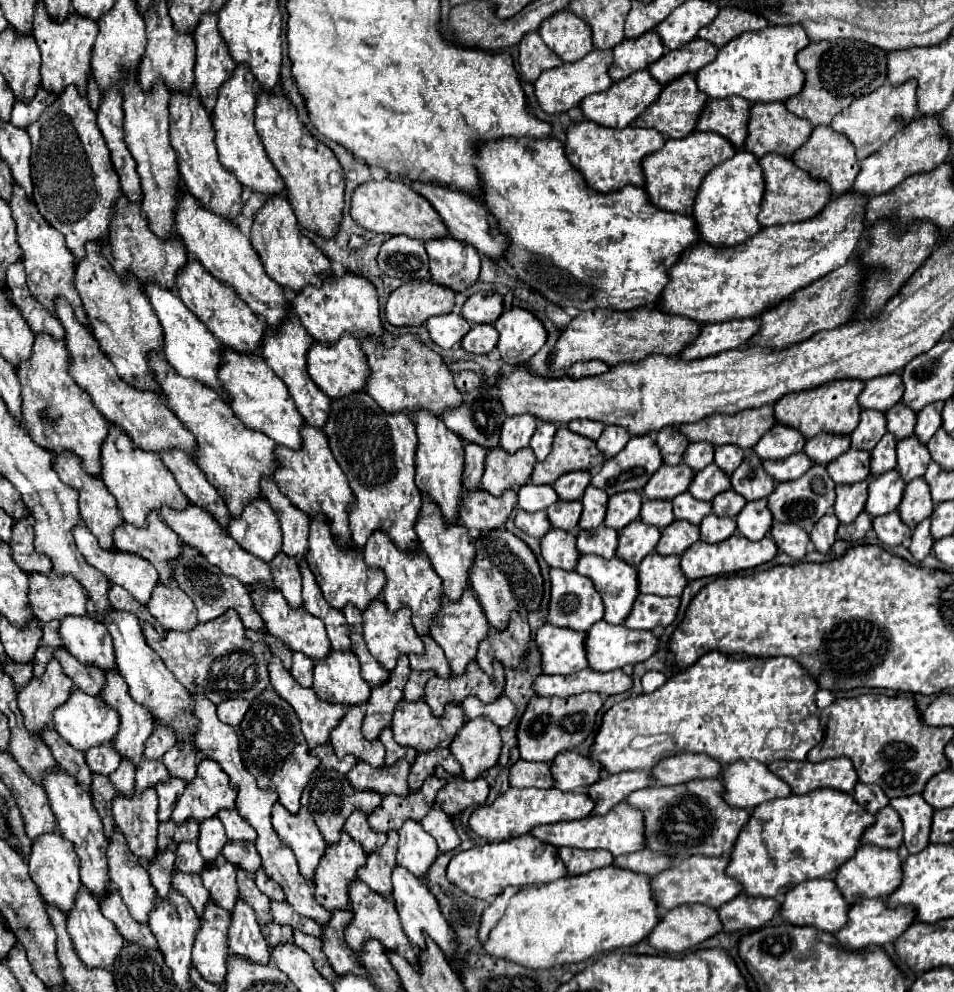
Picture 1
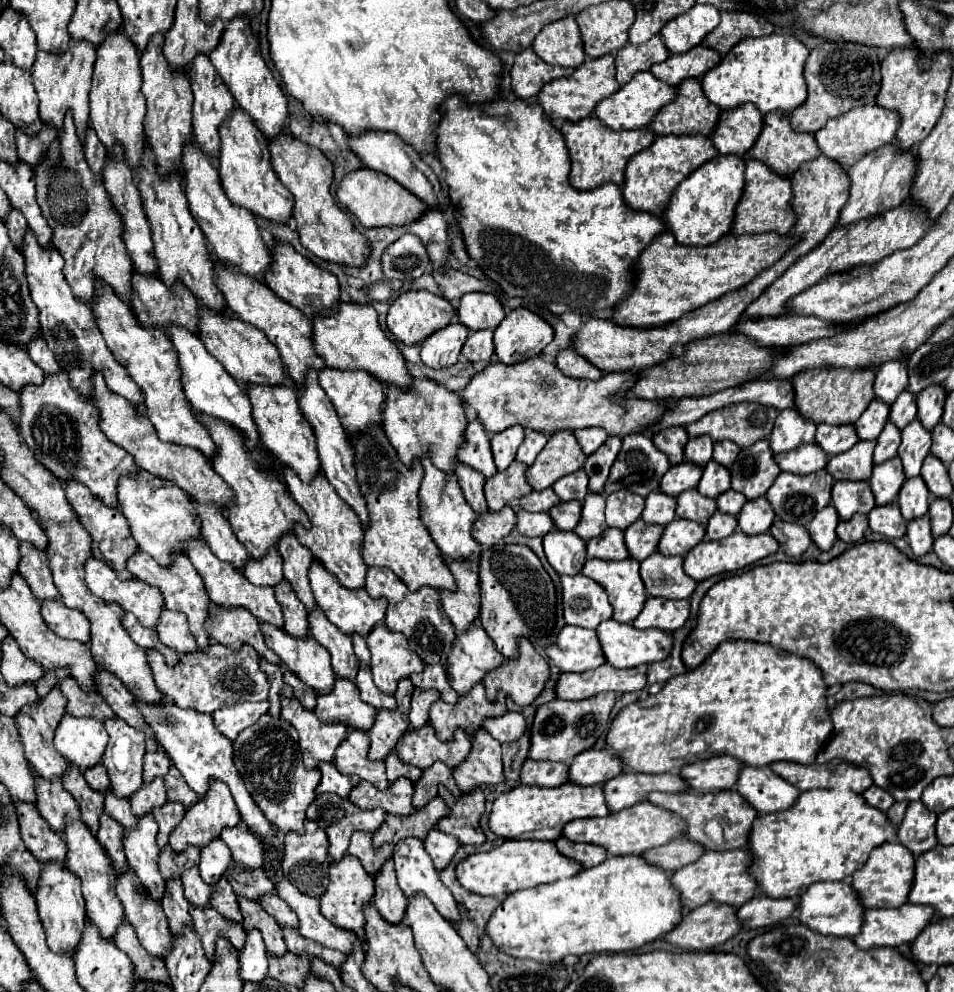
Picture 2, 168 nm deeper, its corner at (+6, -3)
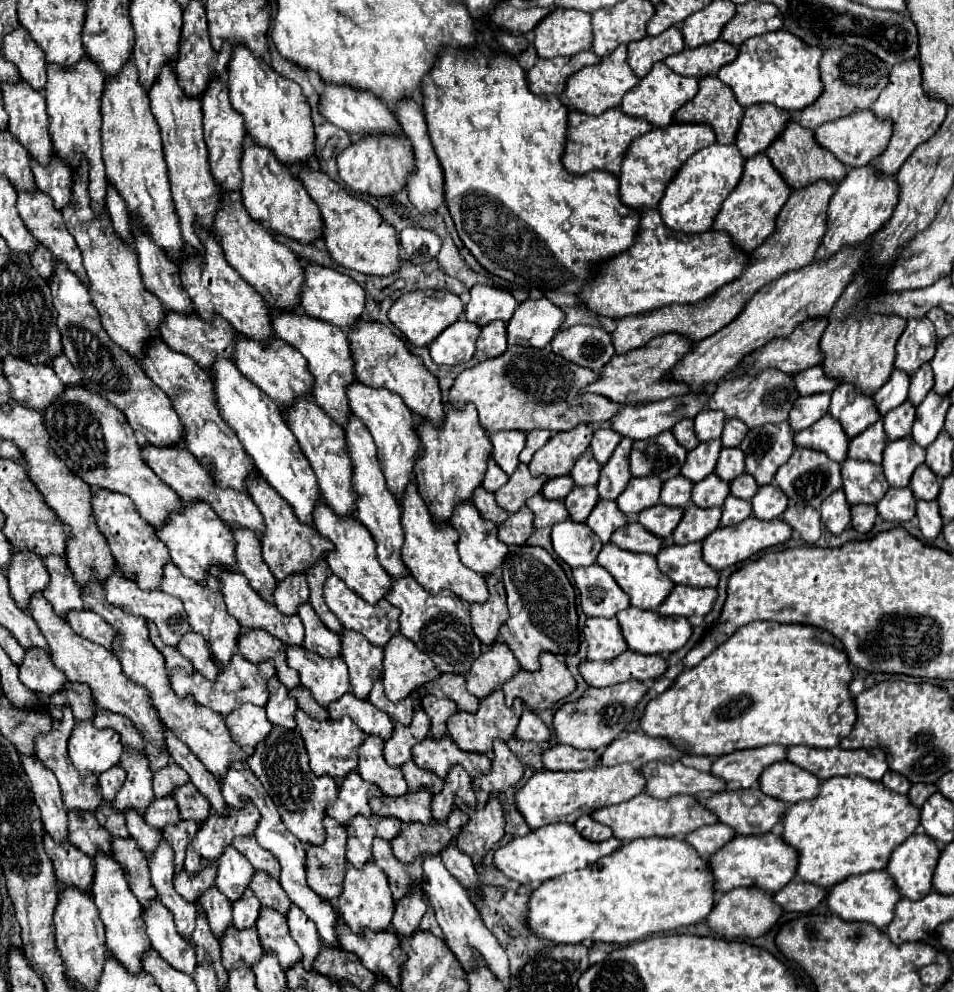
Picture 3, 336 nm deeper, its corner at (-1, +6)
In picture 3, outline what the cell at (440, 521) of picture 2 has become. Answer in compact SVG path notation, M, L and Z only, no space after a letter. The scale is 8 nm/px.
M469 500L455 506L451 524L459 532L457 552L461 562L483 576L493 574L507 554L507 546L497 540L497 526L485 520Z

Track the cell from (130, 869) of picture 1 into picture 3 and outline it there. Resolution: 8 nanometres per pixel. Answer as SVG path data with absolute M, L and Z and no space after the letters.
M151 900L149 906L143 908L143 920L147 924L151 946L159 956L177 970L191 974L197 964L195 948L183 934L179 934L171 910L167 910L159 900Z

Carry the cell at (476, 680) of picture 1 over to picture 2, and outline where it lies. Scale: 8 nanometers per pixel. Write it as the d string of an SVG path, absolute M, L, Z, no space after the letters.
M476 685L468 695L460 697L458 705L448 705L444 701L436 701L430 709L430 725L436 729L440 741L452 741L456 729L464 729L474 735L482 729L484 721L490 717L504 715L506 695L498 693L496 703L490 703L484 693L484 685Z

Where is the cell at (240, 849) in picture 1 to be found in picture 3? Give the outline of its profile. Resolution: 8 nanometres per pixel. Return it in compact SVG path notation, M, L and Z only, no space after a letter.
M255 870L249 890L253 890L253 894L259 898L261 904L267 904L267 908L279 910L281 914L285 914L287 904L291 904L289 896L283 892L281 884L275 878L271 878L267 872Z

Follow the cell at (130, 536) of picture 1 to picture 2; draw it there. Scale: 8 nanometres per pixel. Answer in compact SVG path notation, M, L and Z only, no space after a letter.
M136 553L128 559L128 571L132 571L132 575L136 575L136 579L152 585L152 587L158 587L160 593L164 595L166 599L166 609L170 611L180 611L188 617L188 623L190 623L190 629L198 641L198 647L200 649L208 649L210 645L210 637L208 637L208 631L204 627L206 619L208 619L208 611L210 611L210 597L204 589L204 581L202 577L196 573L196 569L192 567L190 559L186 555L180 555L176 557L176 563L170 567L160 567L156 561L152 561L152 557L148 557L146 553Z

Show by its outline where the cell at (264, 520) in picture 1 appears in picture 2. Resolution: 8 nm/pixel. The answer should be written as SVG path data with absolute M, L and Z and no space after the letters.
M270 549L262 561L250 561L244 577L258 587L274 587L282 581L282 559L276 549Z

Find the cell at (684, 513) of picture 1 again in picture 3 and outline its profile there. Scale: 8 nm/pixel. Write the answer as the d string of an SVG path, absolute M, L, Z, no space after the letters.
M711 474L701 482L693 484L691 502L697 504L699 508L715 508L721 506L727 496L729 496L729 484L719 480L715 474Z

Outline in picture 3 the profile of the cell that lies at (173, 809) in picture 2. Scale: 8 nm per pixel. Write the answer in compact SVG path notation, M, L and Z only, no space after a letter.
M179 820L179 824L165 826L165 832L167 832L167 842L175 852L175 868L179 870L183 868L183 848L187 846L187 840L195 836L197 824L193 820Z

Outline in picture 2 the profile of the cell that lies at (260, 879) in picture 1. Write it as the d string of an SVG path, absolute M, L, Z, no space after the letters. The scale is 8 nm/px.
M266 895L266 897L262 897L260 905L266 909L266 913L270 913L278 921L278 925L282 929L284 927L298 929L298 917L296 917L296 913L278 895Z

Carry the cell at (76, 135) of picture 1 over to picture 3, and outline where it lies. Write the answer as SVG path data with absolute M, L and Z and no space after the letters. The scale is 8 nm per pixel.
M81 162L77 170L73 170L73 194L71 204L65 206L63 218L67 224L67 230L75 238L81 254L83 254L83 266L89 278L89 296L91 304L97 308L101 316L101 324L121 348L131 352L135 358L143 356L143 340L147 336L157 336L155 324L159 324L159 312L163 312L163 306L155 294L151 294L141 280L139 268L137 268L137 252L133 244L127 244L113 228L109 212L95 214L89 194L87 194L87 162Z

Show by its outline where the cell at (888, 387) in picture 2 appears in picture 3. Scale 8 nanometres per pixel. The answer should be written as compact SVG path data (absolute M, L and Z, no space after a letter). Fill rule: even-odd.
M909 320L905 332L901 334L897 346L895 346L895 370L903 370L907 376L913 376L925 362L929 362L935 356L937 348L937 336L933 324L923 320ZM919 334L925 334L929 338L921 338ZM929 342L929 346L927 346Z

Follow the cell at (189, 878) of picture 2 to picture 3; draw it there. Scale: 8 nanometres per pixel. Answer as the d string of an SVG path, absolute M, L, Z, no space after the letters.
M211 886L201 894L199 904L207 914L209 928L219 938L219 932L227 928L227 924L231 924L231 900L227 900L227 896L223 896L215 886Z

